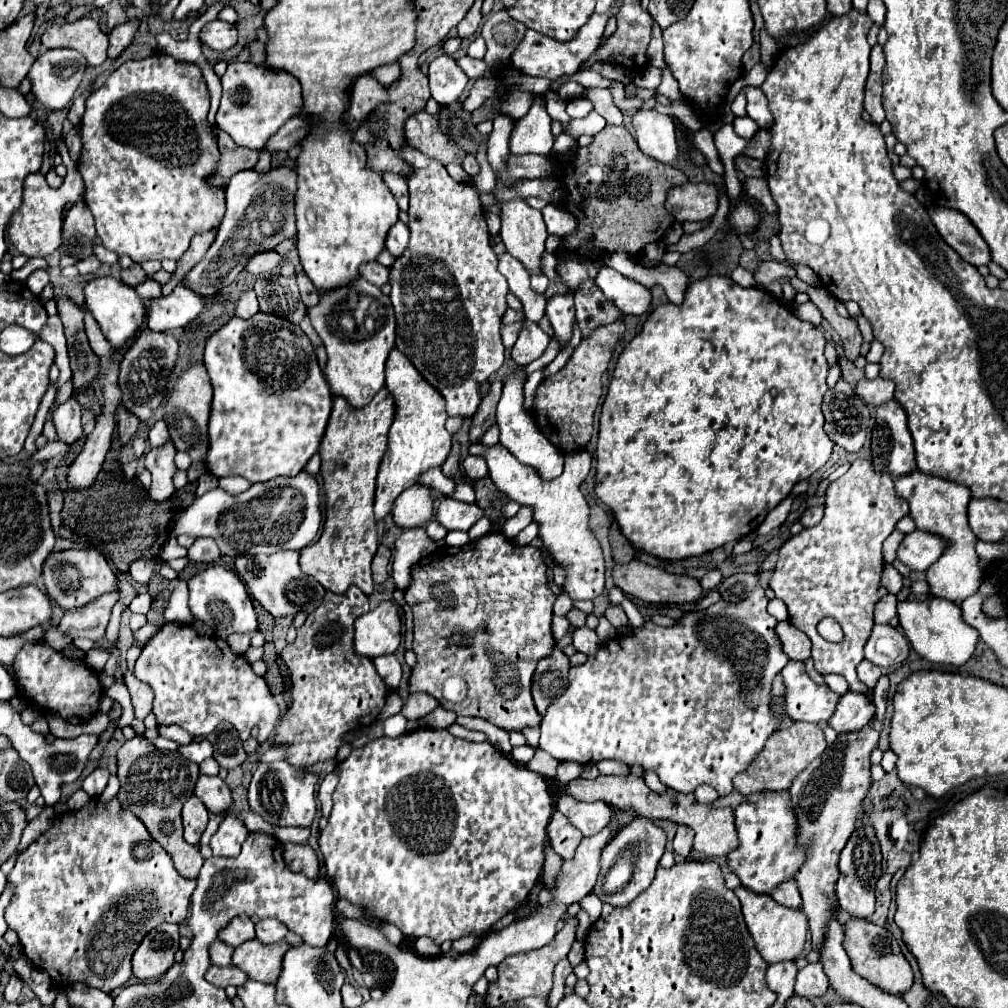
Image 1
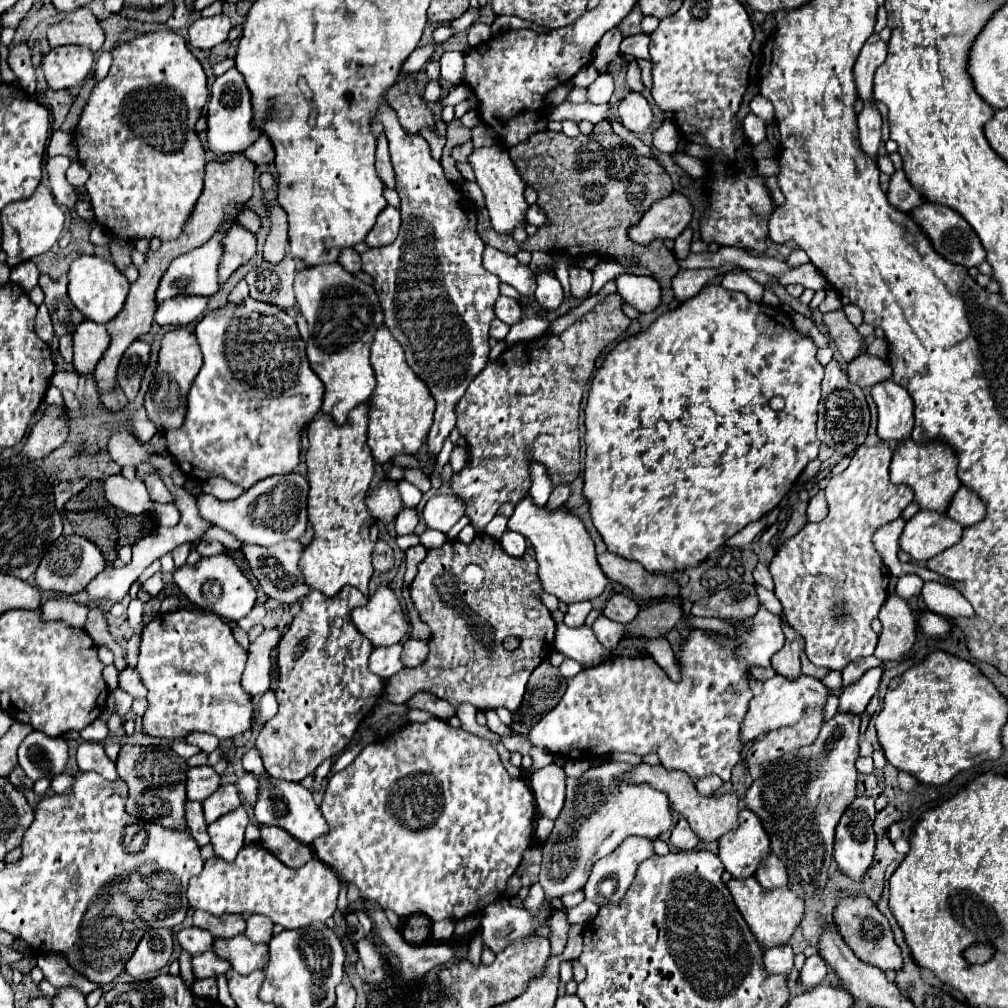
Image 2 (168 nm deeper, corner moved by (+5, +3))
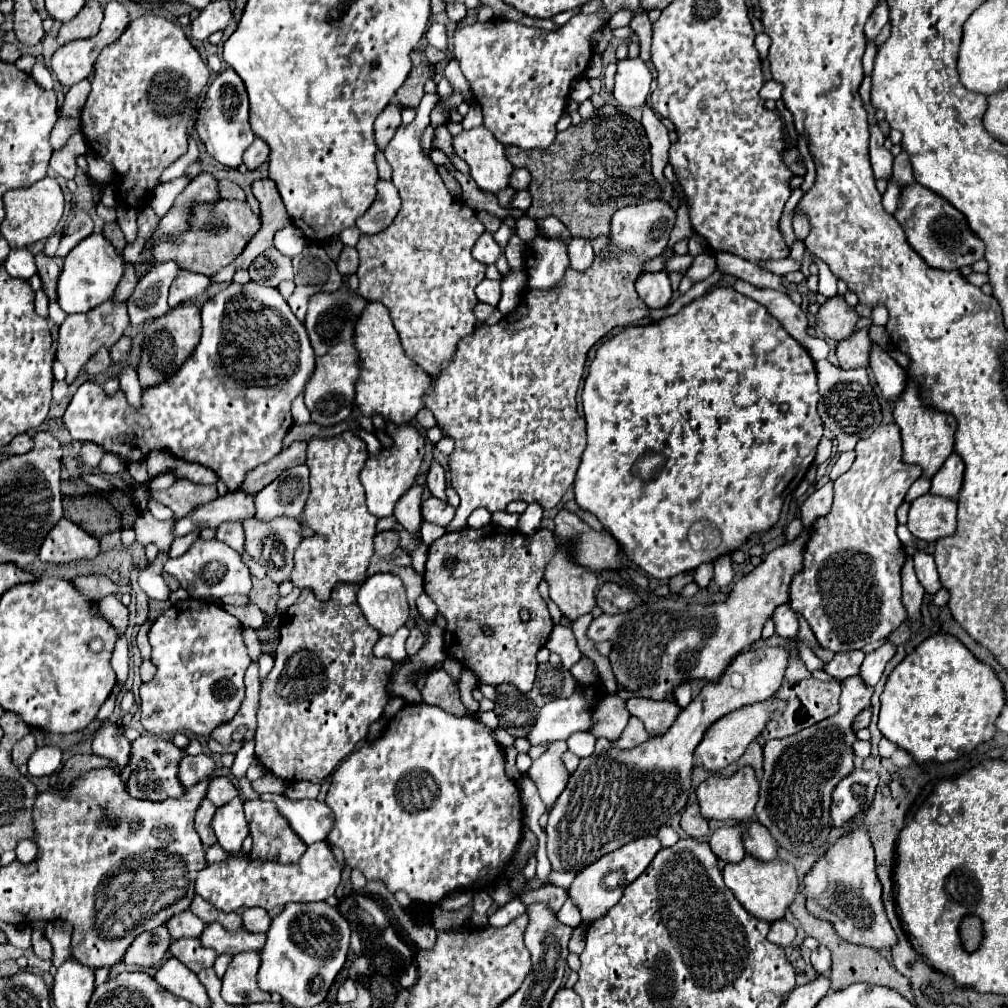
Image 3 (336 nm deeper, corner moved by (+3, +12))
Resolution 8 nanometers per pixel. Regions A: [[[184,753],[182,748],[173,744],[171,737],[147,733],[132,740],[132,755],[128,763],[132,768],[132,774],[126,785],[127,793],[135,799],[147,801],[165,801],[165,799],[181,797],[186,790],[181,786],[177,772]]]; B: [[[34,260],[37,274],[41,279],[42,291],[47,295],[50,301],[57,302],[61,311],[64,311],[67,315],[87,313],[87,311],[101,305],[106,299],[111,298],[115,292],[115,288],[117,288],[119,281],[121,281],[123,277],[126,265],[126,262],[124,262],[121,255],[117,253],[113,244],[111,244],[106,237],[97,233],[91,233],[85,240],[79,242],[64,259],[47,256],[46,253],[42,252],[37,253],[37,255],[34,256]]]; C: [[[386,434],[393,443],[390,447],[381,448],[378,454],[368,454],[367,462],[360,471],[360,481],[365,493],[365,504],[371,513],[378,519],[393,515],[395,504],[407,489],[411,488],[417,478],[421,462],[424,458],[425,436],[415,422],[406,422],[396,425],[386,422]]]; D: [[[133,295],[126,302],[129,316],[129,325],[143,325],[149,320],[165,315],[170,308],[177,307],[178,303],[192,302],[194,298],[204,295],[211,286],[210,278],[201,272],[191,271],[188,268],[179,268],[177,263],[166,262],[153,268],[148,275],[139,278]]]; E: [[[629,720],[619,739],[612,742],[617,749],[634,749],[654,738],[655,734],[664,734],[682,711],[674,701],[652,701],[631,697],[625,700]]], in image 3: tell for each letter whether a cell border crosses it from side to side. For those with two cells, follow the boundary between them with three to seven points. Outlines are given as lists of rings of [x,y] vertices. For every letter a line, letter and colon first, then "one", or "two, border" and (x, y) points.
A: one
B: two, border (64, 259), (56, 280), (56, 301)
C: one
D: two, border (180, 268), (169, 286), (167, 294), (169, 308)
E: two, border (630, 716), (636, 716), (647, 729), (655, 733)

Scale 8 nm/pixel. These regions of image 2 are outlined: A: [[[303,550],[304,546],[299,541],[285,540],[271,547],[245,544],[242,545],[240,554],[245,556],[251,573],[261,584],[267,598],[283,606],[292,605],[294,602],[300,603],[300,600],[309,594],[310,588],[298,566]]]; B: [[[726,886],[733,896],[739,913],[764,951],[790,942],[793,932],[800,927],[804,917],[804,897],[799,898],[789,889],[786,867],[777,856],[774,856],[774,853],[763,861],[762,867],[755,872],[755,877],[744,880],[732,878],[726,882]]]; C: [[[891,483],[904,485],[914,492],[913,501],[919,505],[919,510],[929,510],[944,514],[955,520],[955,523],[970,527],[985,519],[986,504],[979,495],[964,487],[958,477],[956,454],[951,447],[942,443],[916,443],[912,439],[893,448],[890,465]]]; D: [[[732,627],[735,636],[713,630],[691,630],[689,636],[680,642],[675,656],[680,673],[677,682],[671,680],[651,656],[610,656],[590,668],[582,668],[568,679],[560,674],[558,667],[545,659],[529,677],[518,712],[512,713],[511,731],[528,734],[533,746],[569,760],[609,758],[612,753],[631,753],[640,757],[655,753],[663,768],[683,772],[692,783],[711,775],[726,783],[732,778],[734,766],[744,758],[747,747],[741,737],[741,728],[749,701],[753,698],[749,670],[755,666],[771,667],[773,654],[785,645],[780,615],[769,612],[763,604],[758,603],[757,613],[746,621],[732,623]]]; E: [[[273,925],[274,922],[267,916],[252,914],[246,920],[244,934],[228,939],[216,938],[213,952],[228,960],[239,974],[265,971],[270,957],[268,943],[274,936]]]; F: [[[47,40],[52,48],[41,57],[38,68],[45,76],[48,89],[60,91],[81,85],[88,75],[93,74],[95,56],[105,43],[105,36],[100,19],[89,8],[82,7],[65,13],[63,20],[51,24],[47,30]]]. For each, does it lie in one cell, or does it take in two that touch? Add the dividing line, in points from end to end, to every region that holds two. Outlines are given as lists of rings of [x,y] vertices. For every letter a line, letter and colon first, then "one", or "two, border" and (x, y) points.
A: one
B: two, border (753, 877), (768, 890), (788, 888)
C: two, border (962, 485), (951, 498), (945, 512), (946, 514)
D: two, border (566, 679), (565, 691), (558, 702), (530, 728), (528, 733)
E: two, border (245, 933), (254, 943), (267, 943)
F: two, border (52, 47), (56, 45), (77, 44), (86, 46), (95, 55)

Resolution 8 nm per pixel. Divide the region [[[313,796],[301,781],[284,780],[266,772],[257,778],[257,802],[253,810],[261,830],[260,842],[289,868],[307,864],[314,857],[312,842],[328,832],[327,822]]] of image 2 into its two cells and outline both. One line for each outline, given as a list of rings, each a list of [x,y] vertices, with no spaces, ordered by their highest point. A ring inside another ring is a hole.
[[[264,772],[257,778],[257,802],[254,805],[255,819],[259,825],[276,826],[303,844],[312,845],[318,837],[328,832],[320,807],[313,799],[313,793],[300,782],[284,780]]]
[[[258,825],[260,842],[289,868],[304,866],[314,857],[312,845],[303,844],[276,826]]]

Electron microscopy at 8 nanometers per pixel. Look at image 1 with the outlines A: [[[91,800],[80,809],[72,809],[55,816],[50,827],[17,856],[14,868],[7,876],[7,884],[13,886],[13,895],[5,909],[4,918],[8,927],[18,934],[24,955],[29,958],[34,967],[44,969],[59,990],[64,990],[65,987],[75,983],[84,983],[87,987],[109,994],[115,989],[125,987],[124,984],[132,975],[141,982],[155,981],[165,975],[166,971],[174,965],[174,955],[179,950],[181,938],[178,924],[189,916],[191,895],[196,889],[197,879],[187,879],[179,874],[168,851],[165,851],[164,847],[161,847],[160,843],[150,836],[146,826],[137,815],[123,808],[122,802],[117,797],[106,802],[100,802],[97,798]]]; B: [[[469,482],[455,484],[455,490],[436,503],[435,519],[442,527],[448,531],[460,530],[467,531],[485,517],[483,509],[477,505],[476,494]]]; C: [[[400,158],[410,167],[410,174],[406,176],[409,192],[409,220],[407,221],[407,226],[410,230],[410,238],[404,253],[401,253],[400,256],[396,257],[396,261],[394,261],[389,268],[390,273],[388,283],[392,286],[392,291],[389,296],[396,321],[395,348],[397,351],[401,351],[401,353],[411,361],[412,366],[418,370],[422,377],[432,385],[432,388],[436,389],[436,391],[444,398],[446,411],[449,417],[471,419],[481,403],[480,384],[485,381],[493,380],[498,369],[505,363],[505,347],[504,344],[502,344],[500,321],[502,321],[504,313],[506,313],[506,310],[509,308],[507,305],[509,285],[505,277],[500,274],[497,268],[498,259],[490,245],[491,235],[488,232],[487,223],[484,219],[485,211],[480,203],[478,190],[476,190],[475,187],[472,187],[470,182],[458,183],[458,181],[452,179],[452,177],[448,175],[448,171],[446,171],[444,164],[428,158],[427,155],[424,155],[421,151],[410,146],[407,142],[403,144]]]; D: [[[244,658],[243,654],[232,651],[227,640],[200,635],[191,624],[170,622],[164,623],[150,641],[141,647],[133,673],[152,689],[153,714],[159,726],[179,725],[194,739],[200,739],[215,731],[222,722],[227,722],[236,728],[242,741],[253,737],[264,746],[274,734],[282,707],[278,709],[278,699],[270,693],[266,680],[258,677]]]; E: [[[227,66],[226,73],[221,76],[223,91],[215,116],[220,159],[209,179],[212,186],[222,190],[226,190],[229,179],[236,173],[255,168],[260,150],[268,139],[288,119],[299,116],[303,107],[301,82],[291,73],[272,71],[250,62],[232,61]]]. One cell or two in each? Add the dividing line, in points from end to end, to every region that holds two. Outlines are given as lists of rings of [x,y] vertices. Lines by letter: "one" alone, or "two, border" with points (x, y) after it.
A: two, border (177, 924), (167, 921), (163, 922), (141, 940), (133, 952), (130, 962), (133, 974)
B: two, border (447, 498), (452, 497), (457, 500), (476, 503)
C: one
D: one
E: two, border (217, 128), (225, 131), (241, 146), (259, 151)

